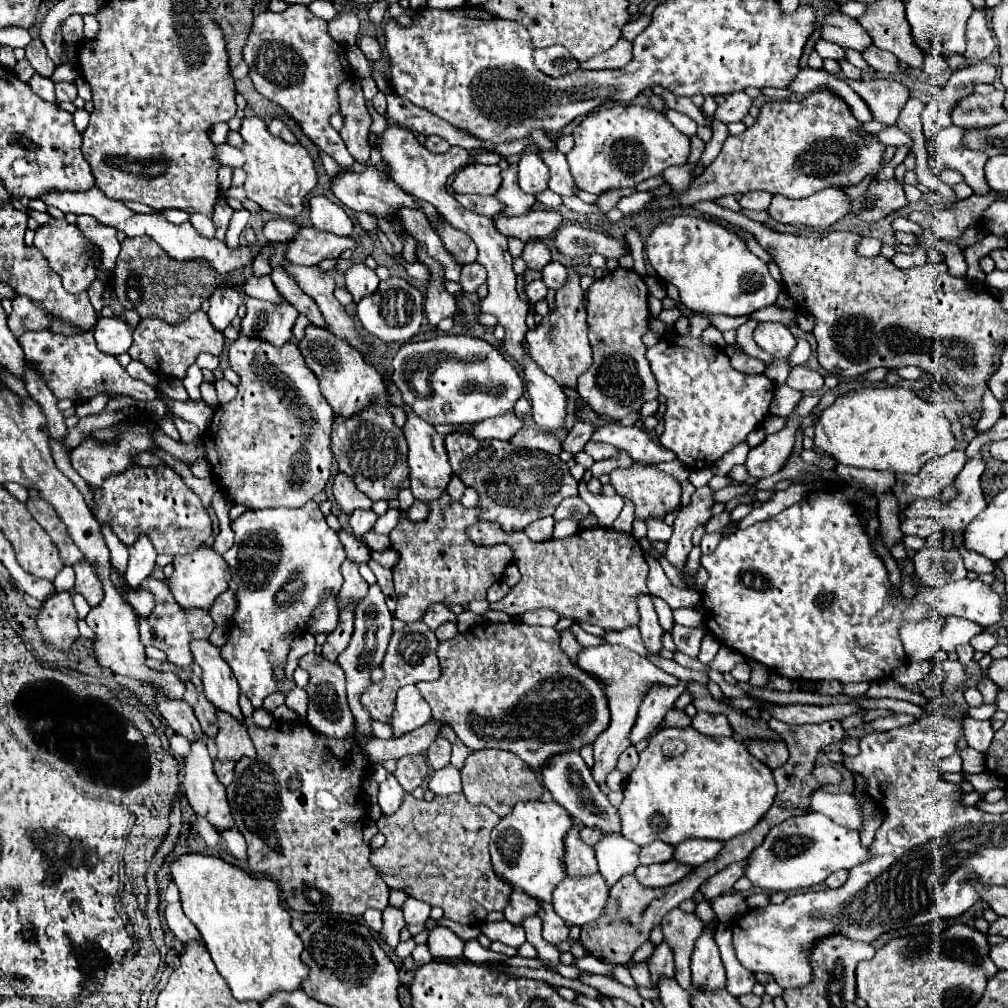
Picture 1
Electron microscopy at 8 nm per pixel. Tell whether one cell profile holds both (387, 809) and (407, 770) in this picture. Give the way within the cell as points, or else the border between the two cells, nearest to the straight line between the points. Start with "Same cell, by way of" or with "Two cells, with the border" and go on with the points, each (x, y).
Two cells, with the border (394, 774), (394, 777), (396, 777), (398, 783), (400, 783), (400, 785), (407, 792)

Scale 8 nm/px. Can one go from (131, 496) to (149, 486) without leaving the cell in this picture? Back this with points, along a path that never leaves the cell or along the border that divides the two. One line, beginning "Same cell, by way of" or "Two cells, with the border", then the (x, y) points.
Same cell, by way of (136, 493), (149, 496)

